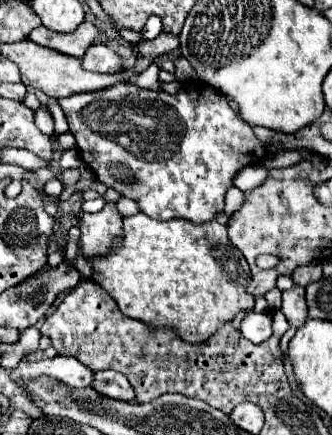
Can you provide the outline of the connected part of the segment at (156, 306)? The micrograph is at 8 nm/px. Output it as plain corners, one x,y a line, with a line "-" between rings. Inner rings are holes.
137,213
123,219
125,235
111,247
107,255
97,255
91,259
93,281
109,291
109,295
119,305
121,313
139,319
151,327
171,327
181,339
199,343
209,339
219,323
231,321
239,311
253,309
255,299
245,291
249,281
249,265
245,257
229,245
227,227
217,221
195,225
185,219
155,221
145,213

